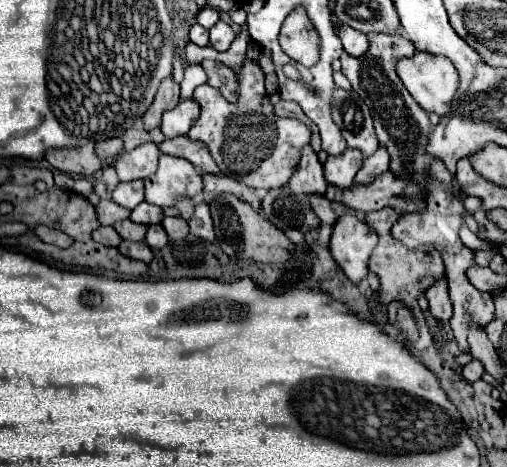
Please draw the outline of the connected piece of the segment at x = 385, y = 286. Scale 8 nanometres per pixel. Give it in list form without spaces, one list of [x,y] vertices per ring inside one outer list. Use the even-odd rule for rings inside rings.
[[[384,207],[380,211],[370,211],[364,217],[364,223],[368,223],[380,237],[372,257],[370,257],[370,271],[374,271],[380,279],[380,291],[376,293],[376,299],[380,305],[388,305],[390,301],[402,301],[414,315],[416,323],[424,323],[424,313],[418,307],[418,295],[428,291],[436,281],[444,277],[444,263],[440,253],[434,247],[410,251],[400,241],[396,241],[390,235],[392,225],[398,221],[398,213],[392,207]]]

